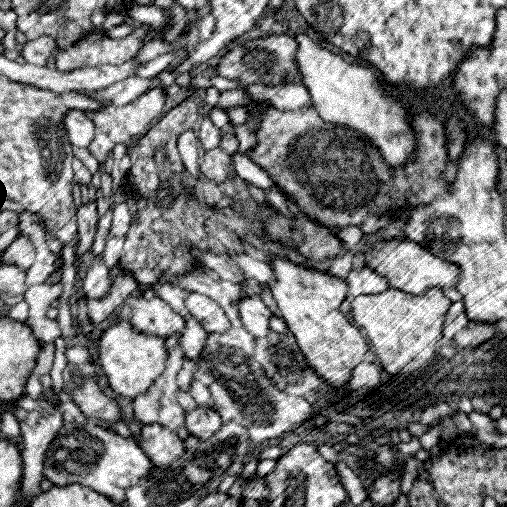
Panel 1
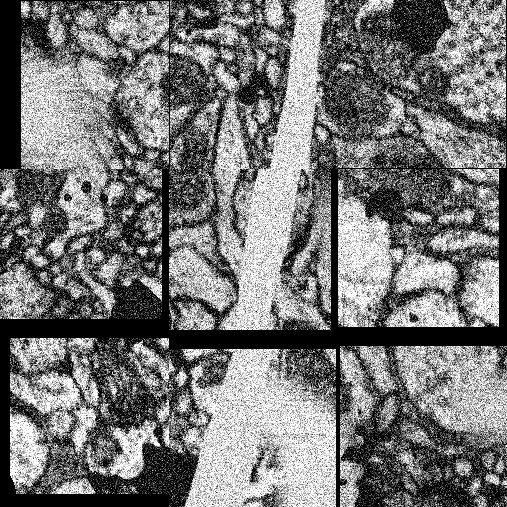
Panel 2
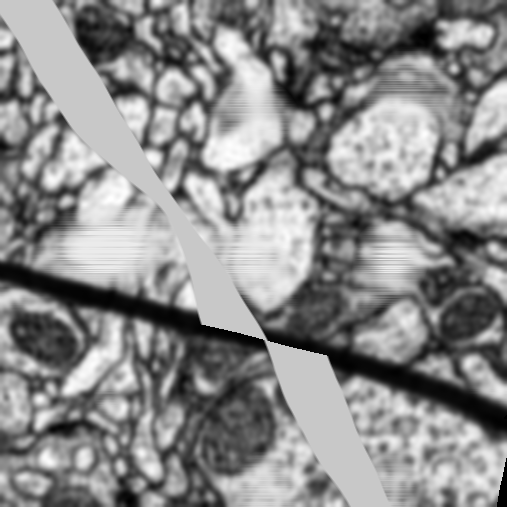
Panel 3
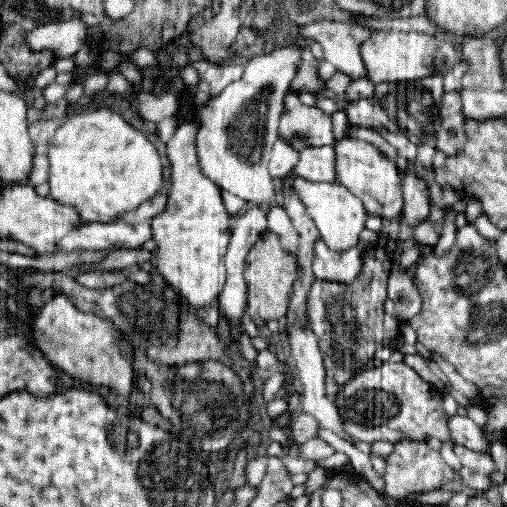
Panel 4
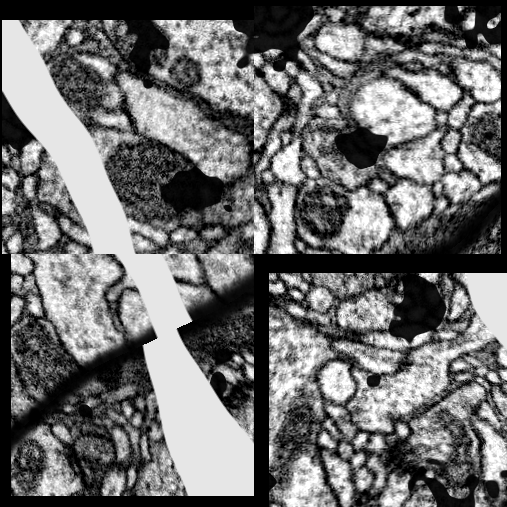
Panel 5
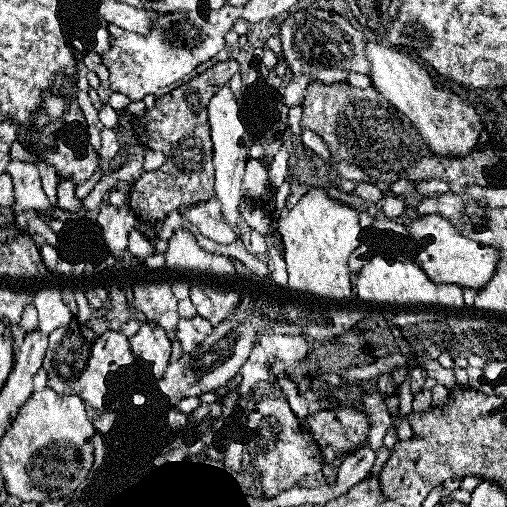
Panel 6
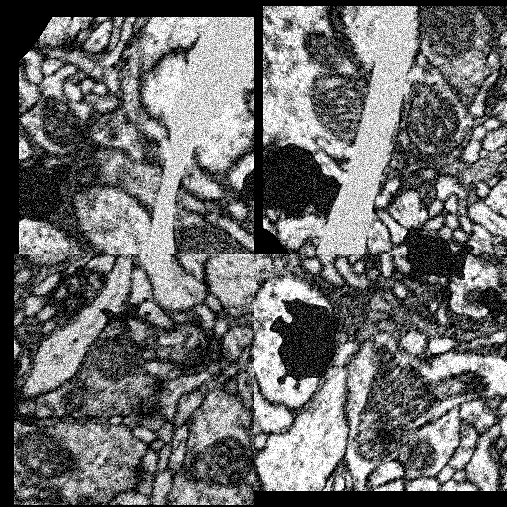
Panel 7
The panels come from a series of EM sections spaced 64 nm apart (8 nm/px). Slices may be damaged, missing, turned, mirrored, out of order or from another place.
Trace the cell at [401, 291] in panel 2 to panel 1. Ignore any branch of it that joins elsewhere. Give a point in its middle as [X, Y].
[362, 281]

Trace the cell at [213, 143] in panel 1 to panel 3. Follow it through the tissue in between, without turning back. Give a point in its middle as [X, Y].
[162, 346]

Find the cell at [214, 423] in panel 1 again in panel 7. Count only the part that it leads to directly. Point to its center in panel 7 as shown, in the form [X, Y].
[481, 416]

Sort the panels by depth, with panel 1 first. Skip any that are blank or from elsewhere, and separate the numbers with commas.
1, 5, 6, 7, 2, 4, 3

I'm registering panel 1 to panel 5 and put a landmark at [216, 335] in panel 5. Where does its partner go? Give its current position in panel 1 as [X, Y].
[447, 382]

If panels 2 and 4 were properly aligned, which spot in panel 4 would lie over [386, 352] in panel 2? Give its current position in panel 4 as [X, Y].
[170, 179]

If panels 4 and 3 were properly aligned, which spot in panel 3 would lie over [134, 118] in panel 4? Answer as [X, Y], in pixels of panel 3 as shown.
[360, 102]

